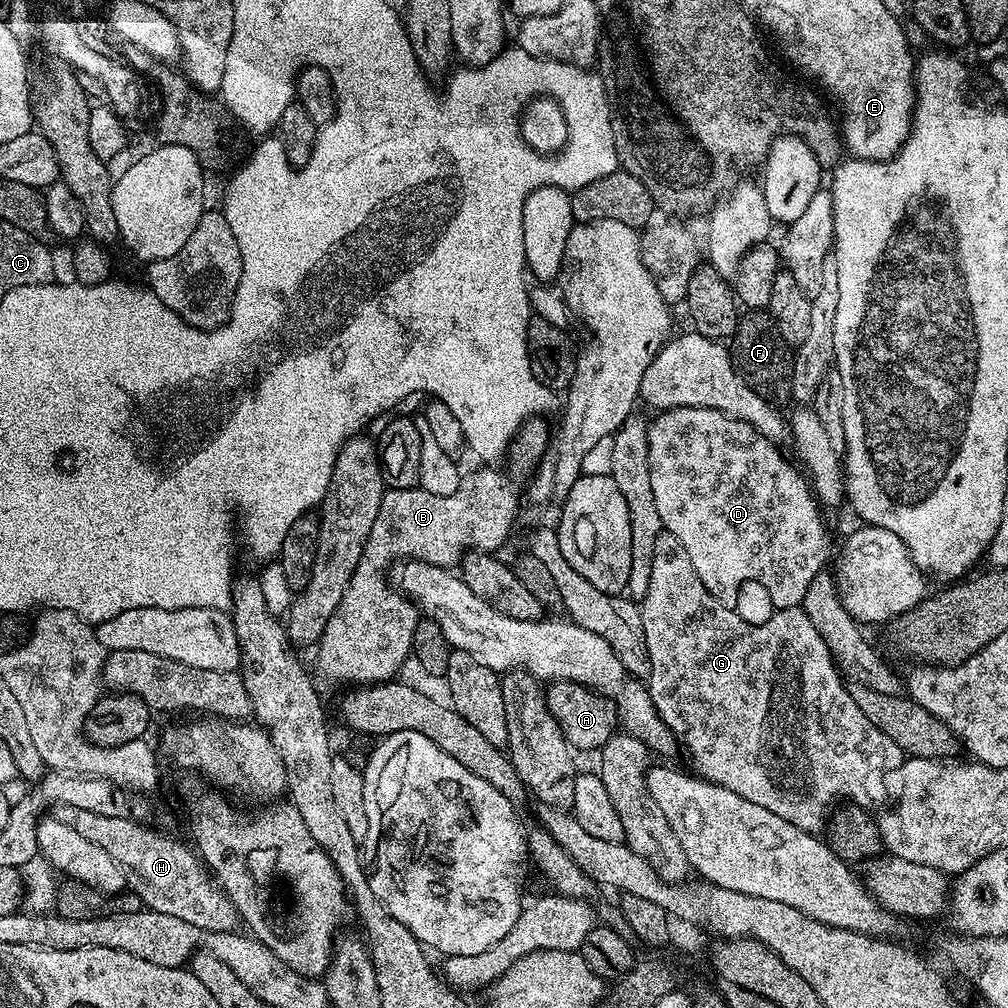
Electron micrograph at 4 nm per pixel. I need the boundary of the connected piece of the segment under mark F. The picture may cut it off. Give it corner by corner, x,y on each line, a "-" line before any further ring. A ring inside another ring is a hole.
748,310
736,321
736,332
730,337
732,365
736,373
766,402
784,406
792,400
792,357
790,345
778,334
776,323
767,310

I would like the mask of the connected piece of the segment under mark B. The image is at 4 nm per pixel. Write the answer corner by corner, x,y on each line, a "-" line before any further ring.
480,466
477,472
467,473
458,490
445,496
430,494
419,486
388,488
342,602
330,614
320,643
315,645
317,670
336,684
348,684
344,686
391,681
412,656
416,620
412,601
397,591
386,575
390,566
405,560
424,560
448,570
471,551
495,553
512,532
519,504
515,486
496,466

